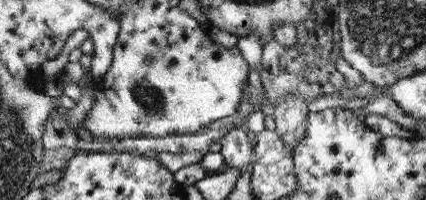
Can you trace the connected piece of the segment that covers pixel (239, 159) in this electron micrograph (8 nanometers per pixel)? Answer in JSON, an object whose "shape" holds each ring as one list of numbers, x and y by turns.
{"shape":[[233,128,227,136,221,138,219,144,222,146,220,152,224,157,225,167,245,173,251,163,251,155,255,153,255,148,249,143,247,133,241,128]]}

